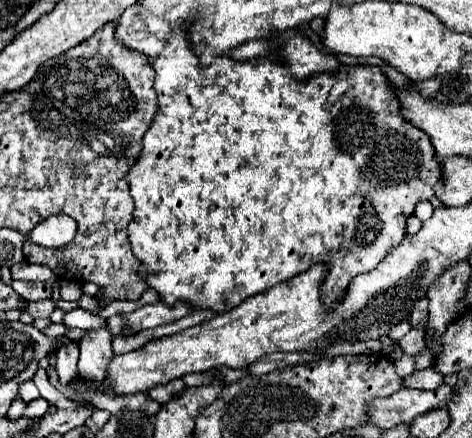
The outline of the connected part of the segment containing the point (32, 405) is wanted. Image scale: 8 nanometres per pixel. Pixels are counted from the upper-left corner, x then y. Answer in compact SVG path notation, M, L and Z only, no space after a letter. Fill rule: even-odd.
M38 397L38 399L34 399L34 401L30 401L30 403L26 405L22 417L26 417L26 419L38 419L38 417L42 417L44 413L46 413L46 399Z

